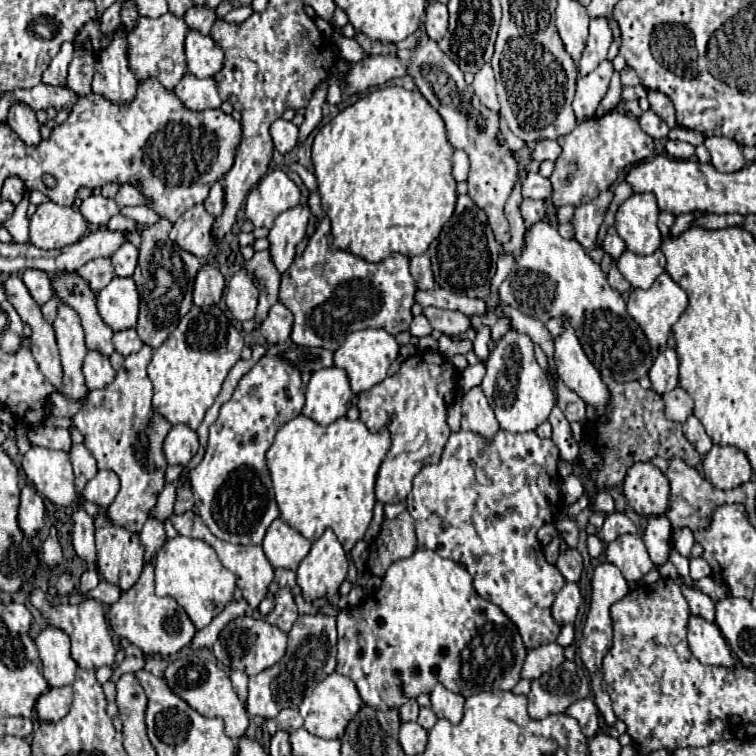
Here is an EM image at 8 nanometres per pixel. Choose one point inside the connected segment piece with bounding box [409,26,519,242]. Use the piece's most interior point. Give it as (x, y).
(470, 126)

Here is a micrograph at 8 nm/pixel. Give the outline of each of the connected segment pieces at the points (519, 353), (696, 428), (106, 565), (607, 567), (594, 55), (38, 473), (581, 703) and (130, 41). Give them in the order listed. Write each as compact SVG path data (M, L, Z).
M507 332L485 362L487 372L481 382L481 390L493 408L501 430L507 432L529 432L535 430L549 418L555 406L555 392L551 378L541 370L533 354L533 340L519 332Z
M689 416L689 418L687 418L687 422L683 424L683 434L685 434L685 438L697 448L699 454L707 454L709 448L713 446L713 444L711 444L711 438L707 436L707 432L705 432L705 428L703 428L703 424L701 424L695 416Z
M107 512L97 514L93 522L95 522L95 542L97 542L97 568L101 578L117 584L121 590L129 590L139 580L145 564L145 546L141 544L139 534L113 524Z
M611 562L597 564L591 578L591 604L589 604L583 636L597 630L597 632L603 632L611 640L613 628L611 628L609 608L611 604L621 600L627 592L629 592L627 580L623 578L617 566L613 566Z
M603 16L591 18L589 40L587 40L585 52L579 60L579 72L581 74L593 72L607 58L607 50L609 50L611 42L613 42L613 36L611 36L611 28L609 28L609 20Z
M31 446L23 456L23 470L35 490L55 506L67 508L75 502L75 476L67 452Z
M583 698L573 702L567 710L567 716L575 718L579 722L579 726L583 728L587 738L593 738L599 731L599 712L593 698Z
M171 12L159 18L139 16L137 24L127 32L127 60L137 82L143 82L147 78L157 78L167 90L173 90L185 76L183 42L187 32L189 28L183 22L183 18L177 18Z

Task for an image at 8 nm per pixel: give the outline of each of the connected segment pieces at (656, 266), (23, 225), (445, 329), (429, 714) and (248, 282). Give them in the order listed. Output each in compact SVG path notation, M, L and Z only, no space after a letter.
M625 250L617 260L617 268L633 288L649 288L653 280L665 272L665 256L661 250L653 252L651 256L637 256Z
M25 188L23 192L23 200L15 206L15 212L11 214L9 220L5 220L5 228L9 230L9 234L13 236L15 242L27 242L27 228L29 228L29 218L27 218L27 206L29 206L29 188Z
M427 306L427 308L423 308L423 314L425 314L425 318L431 322L431 326L433 326L435 330L439 330L441 334L457 336L457 334L465 334L465 332L471 328L469 318L467 318L465 314L461 314L461 312Z
M421 708L421 712L419 712L419 720L417 720L425 730L431 730L433 728L433 724L437 722L437 716L433 714L433 710L431 708Z
M239 270L227 284L227 296L225 296L225 304L229 308L229 312L239 320L251 320L255 316L255 308L257 308L257 288L253 284L253 280L247 276L245 270Z

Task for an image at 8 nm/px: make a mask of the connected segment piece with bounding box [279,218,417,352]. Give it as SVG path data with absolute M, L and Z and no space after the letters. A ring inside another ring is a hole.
M329 218L321 220L319 226L315 228L307 248L303 250L301 256L293 260L287 272L281 274L281 288L279 288L279 300L293 312L295 324L291 332L291 340L299 346L321 346L331 352L335 352L345 340L349 332L363 330L363 328L383 328L389 334L399 334L407 332L409 324L413 320L411 306L415 304L415 280L409 274L409 258L401 254L393 254L385 258L383 262L369 264L359 256L353 256L351 252L343 250L333 250L329 248Z

